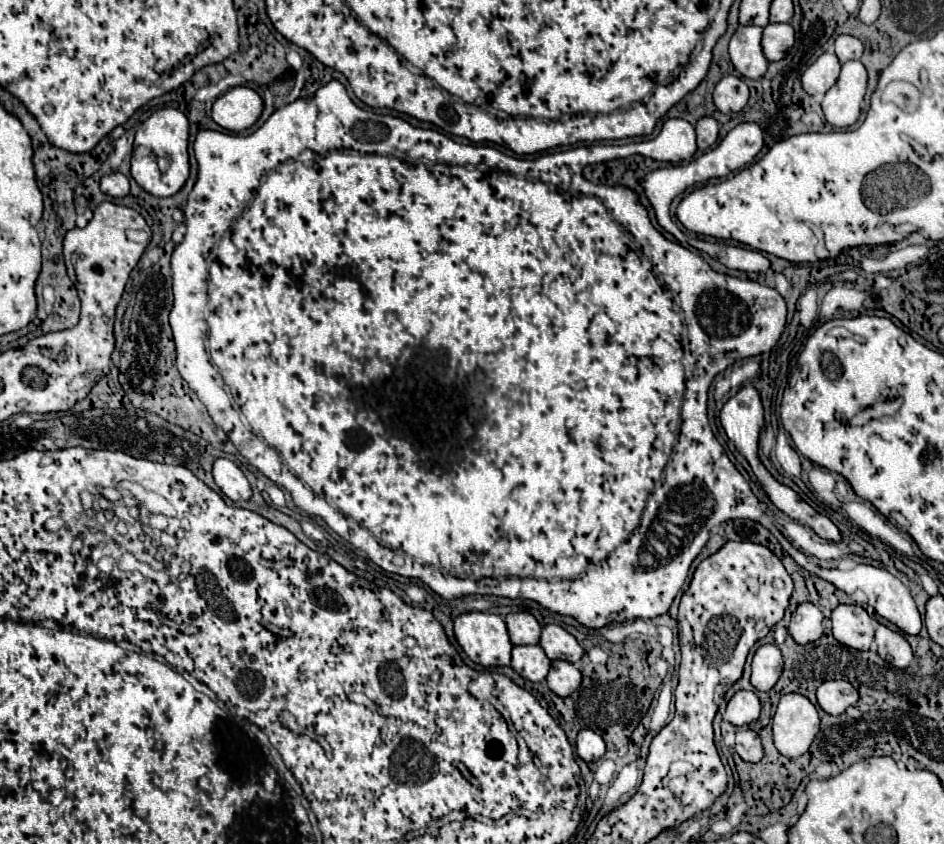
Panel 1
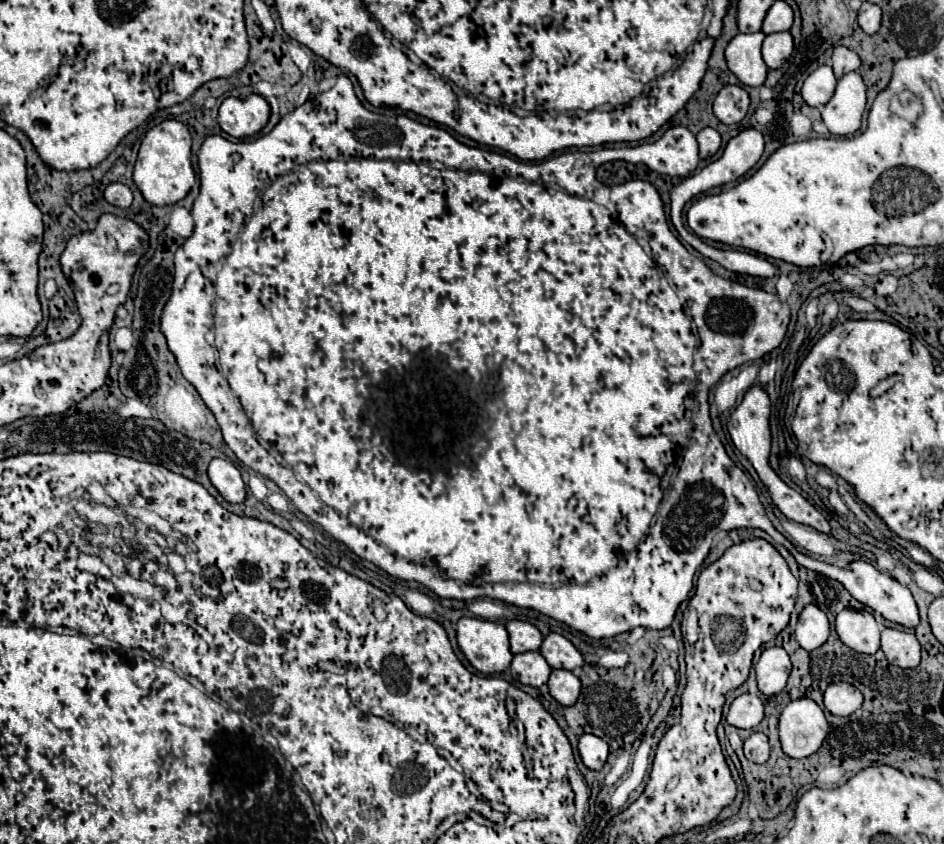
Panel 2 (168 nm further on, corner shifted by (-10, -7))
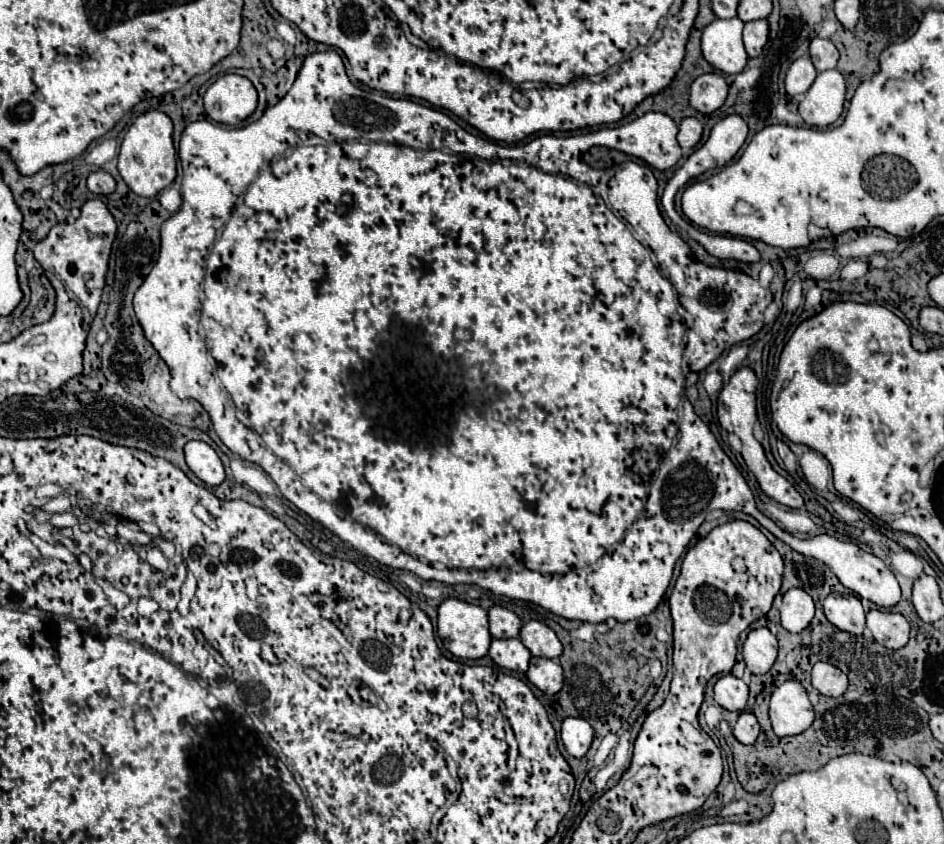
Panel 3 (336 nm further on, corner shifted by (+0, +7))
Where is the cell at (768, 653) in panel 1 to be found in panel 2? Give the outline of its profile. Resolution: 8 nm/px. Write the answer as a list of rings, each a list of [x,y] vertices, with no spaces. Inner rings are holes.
[[[772,646],[762,652],[754,670],[756,670],[760,692],[766,696],[774,696],[782,692],[782,688],[786,686],[786,680],[792,670],[792,662],[784,648]]]

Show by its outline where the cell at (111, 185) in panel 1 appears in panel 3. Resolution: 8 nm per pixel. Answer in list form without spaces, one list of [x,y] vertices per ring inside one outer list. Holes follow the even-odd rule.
[[[98,170],[98,172],[92,172],[88,176],[88,190],[102,196],[102,194],[112,194],[116,190],[116,182],[114,178],[104,172],[104,170]]]

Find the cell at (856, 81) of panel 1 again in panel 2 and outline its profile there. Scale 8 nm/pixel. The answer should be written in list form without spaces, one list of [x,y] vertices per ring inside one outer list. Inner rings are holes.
[[[848,72],[838,80],[836,92],[822,110],[822,120],[834,136],[854,134],[866,110],[866,82],[858,72]]]

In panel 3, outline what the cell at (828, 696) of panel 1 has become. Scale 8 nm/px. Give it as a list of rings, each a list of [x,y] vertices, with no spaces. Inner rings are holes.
[[[816,662],[812,668],[812,686],[824,696],[842,696],[848,688],[848,678],[836,666],[828,662]]]

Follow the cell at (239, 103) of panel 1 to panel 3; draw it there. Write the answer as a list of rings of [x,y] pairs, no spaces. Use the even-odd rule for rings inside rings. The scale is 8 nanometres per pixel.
[[[240,74],[220,76],[204,94],[206,114],[220,124],[234,126],[256,110],[258,94],[252,82]]]

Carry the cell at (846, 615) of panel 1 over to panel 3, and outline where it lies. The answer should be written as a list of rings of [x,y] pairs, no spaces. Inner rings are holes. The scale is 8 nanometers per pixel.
[[[830,594],[824,602],[824,614],[826,618],[840,630],[850,632],[860,636],[866,628],[864,620],[864,610],[862,604],[856,596],[840,596],[840,594]]]

